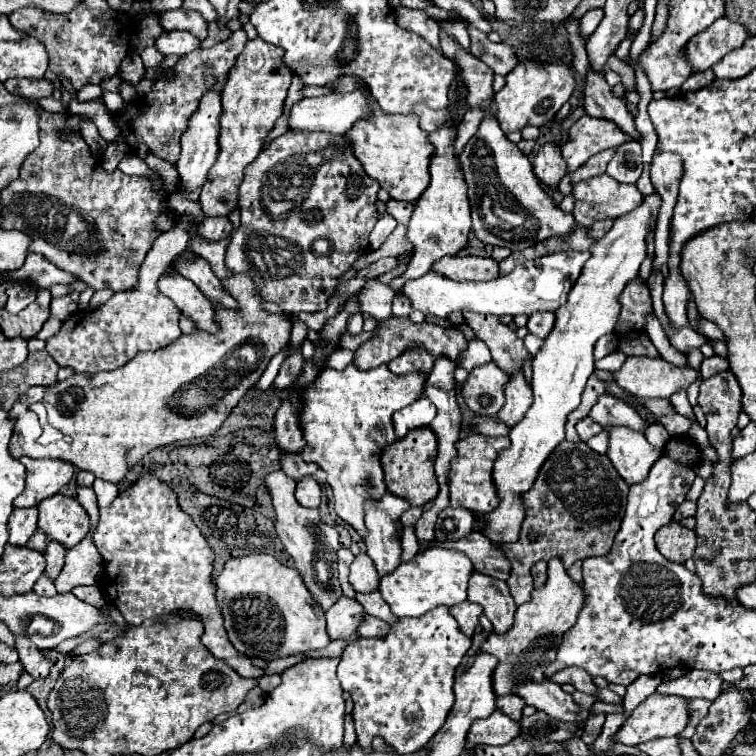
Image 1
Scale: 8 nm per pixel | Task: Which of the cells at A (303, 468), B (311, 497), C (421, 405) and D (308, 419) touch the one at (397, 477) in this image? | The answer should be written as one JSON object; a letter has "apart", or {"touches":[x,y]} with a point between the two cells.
{"A":"apart","B":"apart","C":{"touches":[412,430]},"D":{"touches":[381,464]}}

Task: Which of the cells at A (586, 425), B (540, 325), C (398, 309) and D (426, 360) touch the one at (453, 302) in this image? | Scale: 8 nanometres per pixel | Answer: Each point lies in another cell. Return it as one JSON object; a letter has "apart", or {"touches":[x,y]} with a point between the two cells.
{"A":"apart","B":{"touches":[541,311]},"C":{"touches":[408,299]},"D":"apart"}

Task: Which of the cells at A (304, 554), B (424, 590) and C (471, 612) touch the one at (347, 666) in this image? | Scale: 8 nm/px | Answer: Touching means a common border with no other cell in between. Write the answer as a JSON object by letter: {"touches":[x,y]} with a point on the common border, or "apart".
{"A":"apart","B":{"touches":[425,613]},"C":{"touches":[458,624]}}

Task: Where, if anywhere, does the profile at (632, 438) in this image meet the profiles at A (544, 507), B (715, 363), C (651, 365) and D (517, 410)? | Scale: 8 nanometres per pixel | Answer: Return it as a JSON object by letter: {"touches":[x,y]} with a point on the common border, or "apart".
{"A":{"touches":[616,470]},"B":"apart","C":"apart","D":"apart"}

